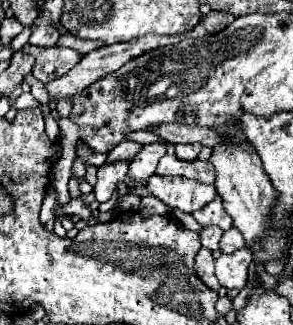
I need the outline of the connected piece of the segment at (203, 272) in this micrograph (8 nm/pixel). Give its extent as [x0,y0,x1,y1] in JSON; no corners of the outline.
[195,248,221,292]

